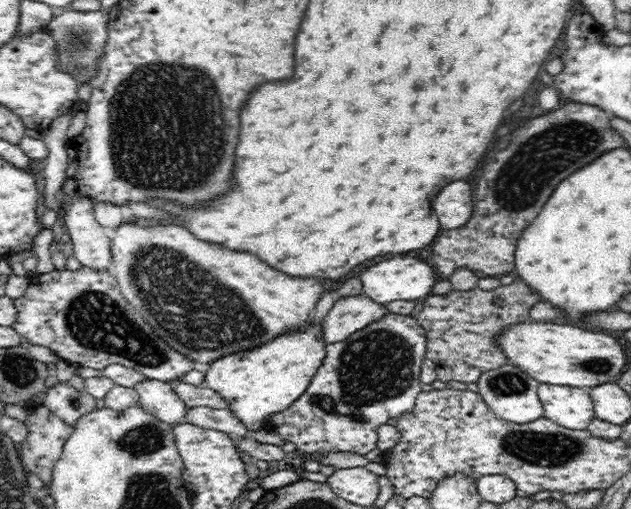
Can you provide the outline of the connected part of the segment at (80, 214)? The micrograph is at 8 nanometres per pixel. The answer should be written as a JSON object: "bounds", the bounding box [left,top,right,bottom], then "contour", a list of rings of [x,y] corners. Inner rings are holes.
{"bounds":[63,197,112,272],"contour":[[[74,197],[63,221],[73,243],[73,256],[82,267],[108,272],[112,270],[110,243],[103,226],[96,221],[94,204],[87,197]]]}

